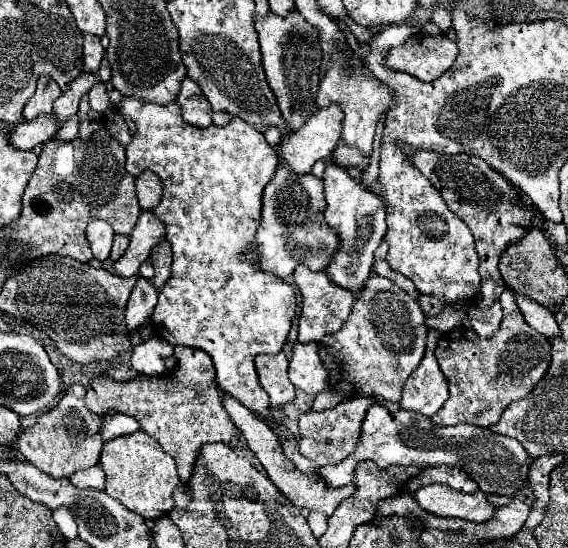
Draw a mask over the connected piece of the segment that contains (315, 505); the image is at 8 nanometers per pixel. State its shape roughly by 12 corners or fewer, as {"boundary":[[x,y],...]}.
{"boundary":[[218,387],[226,413],[270,481],[298,509],[332,515],[354,493],[286,459],[278,437]]}

